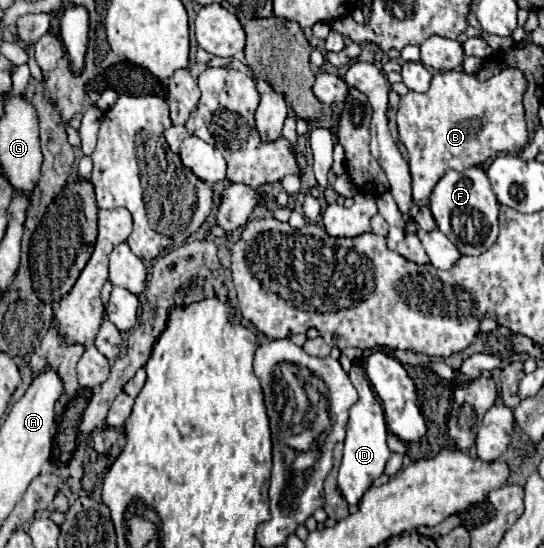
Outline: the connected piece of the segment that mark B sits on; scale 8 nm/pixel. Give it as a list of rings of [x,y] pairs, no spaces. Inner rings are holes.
[[[504,68],[500,74],[480,82],[474,74],[466,74],[462,70],[448,70],[438,72],[432,76],[428,92],[408,92],[400,98],[400,108],[396,114],[398,122],[398,136],[400,142],[406,146],[410,156],[410,172],[412,172],[412,196],[414,202],[422,202],[430,196],[436,182],[442,178],[442,174],[448,168],[454,168],[458,172],[464,172],[470,166],[480,166],[488,158],[492,158],[498,152],[516,154],[524,148],[528,142],[528,130],[526,130],[526,118],[524,118],[524,106],[522,98],[528,88],[528,80],[524,78],[522,70],[516,68]]]

